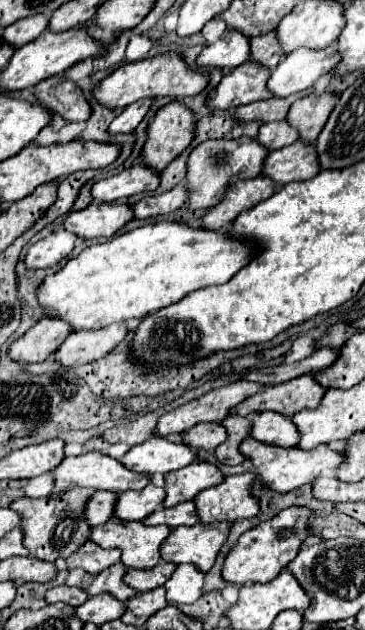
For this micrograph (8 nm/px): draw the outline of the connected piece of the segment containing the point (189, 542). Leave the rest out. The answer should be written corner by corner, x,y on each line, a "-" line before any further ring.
229,523
175,527
171,535
161,543
161,559
169,563
191,563
201,573
207,573
215,557
229,535

